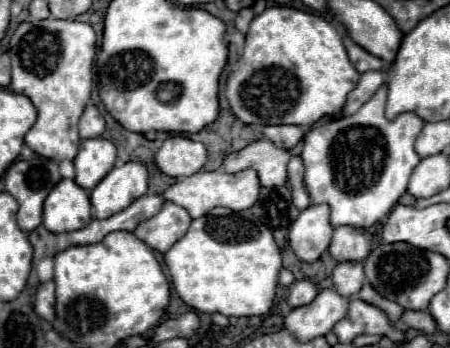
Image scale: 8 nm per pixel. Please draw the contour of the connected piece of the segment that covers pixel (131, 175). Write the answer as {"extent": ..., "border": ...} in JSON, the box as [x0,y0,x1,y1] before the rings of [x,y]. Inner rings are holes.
{"extent":[90,162,148,218],"border":[[[126,162],[108,172],[90,192],[94,218],[110,218],[124,210],[134,198],[146,194],[148,172],[140,162]]]}

